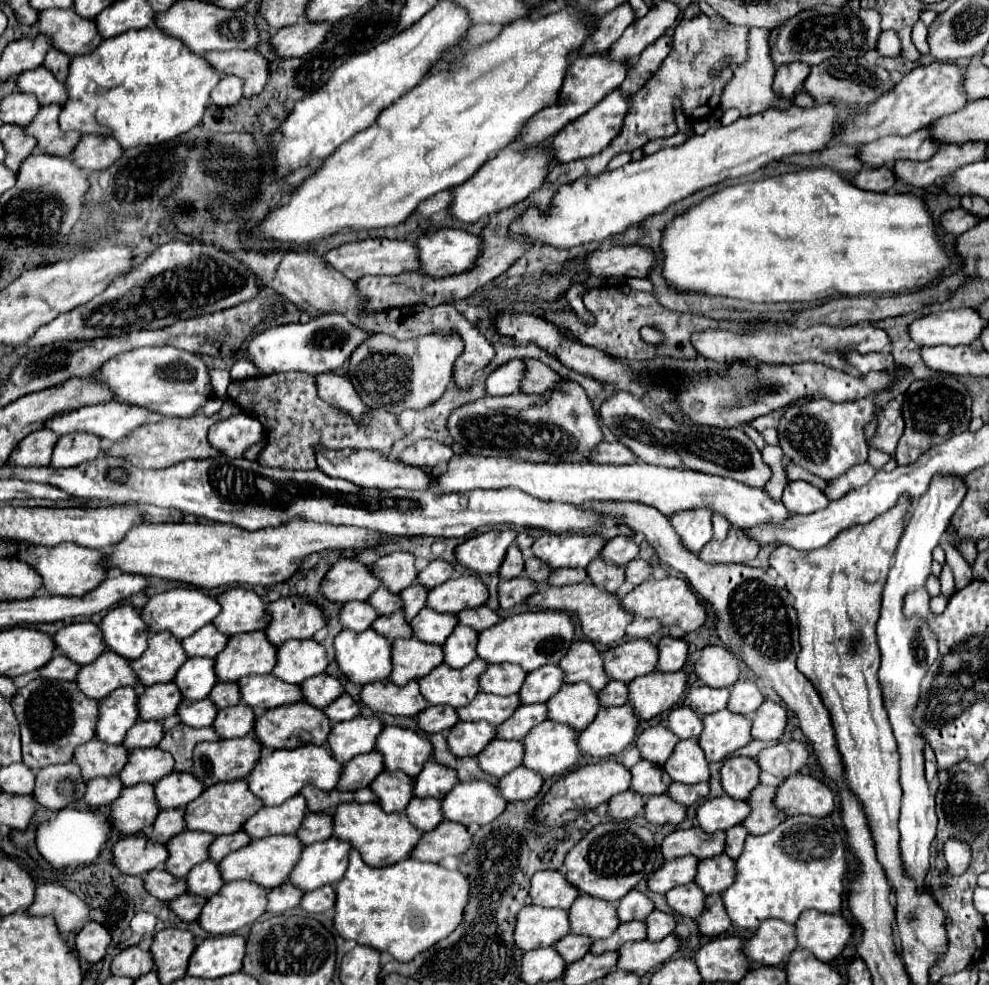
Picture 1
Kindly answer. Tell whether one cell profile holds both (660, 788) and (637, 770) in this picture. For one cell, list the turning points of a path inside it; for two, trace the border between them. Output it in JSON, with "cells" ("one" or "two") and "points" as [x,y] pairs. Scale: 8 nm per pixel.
{"cells":"one","points":[[652,774]]}

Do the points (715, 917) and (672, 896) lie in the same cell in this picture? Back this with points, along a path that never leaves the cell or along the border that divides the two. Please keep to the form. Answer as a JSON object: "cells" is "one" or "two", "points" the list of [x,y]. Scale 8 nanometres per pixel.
{"cells":"two","points":[[696,920],[701,916],[702,910],[704,909],[704,902],[706,896]]}

